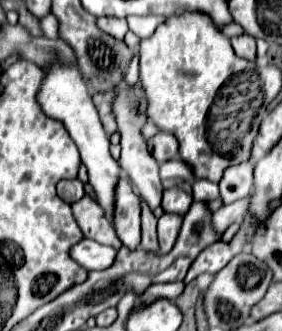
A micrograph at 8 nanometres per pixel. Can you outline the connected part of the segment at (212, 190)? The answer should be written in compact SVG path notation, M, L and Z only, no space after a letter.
M197 179L193 183L193 197L195 201L213 201L219 197L219 185L213 183L213 181L203 181L203 179Z

